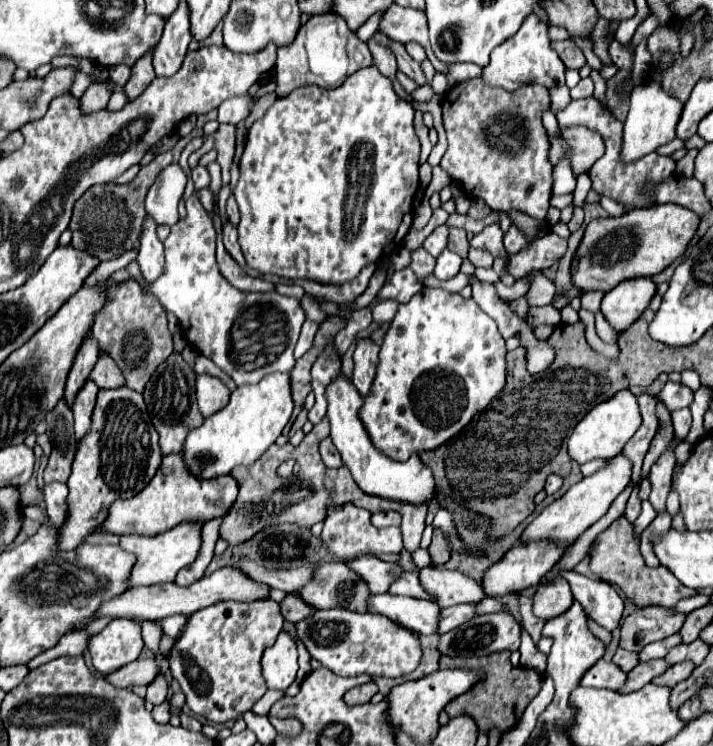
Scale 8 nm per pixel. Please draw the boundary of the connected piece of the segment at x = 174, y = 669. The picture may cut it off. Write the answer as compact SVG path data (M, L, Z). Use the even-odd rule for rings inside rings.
M221 600L213 606L203 608L201 612L191 614L169 654L169 670L173 678L181 684L181 690L185 692L187 698L187 706L195 714L201 714L211 722L235 720L243 712L251 710L253 704L267 690L265 680L261 676L261 664L259 664L261 654L265 652L265 648L275 644L275 638L281 632L283 622L285 620L279 602L275 600L255 600L249 604L235 600Z

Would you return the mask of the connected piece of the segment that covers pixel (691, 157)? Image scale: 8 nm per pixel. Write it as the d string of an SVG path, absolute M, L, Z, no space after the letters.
M689 150L687 156L677 162L677 176L685 176L685 178L691 178L693 176L695 156L697 156L697 150Z

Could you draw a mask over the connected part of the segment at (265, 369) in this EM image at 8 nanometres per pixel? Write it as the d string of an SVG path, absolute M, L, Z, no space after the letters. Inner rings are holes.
M195 194L187 200L187 218L171 226L171 234L165 240L163 274L147 286L163 308L179 318L189 344L211 358L237 386L257 384L271 372L291 372L295 366L293 348L301 324L305 322L299 300L277 292L247 294L233 288L219 274L215 262L213 218L203 210Z

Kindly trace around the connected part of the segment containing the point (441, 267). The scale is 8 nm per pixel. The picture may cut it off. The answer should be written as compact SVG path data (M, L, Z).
M443 250L437 258L437 264L435 264L435 270L433 270L433 276L437 280L449 280L453 278L457 272L459 272L459 266L461 266L461 256L457 256L455 252L451 250Z

